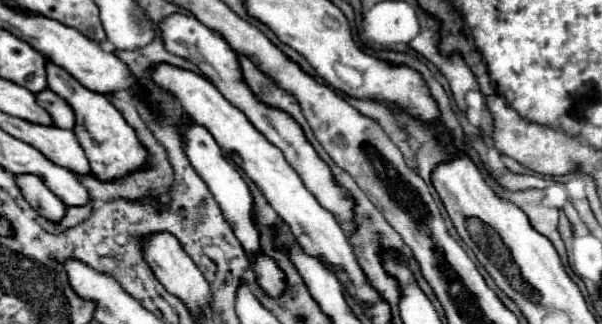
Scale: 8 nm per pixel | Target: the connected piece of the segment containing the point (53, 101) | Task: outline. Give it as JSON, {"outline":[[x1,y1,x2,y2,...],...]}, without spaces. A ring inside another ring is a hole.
{"outline":[[46,88,40,94,36,94,36,102,52,116,54,126,66,128,66,130,74,128,74,112,72,112,72,108,60,96,56,96,54,92,50,92]]}

